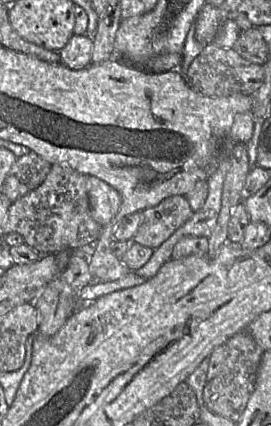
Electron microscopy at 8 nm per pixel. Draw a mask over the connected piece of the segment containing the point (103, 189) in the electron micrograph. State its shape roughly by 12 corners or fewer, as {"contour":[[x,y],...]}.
{"contour":[[88,177],[91,215],[106,226],[121,206],[119,192]]}

